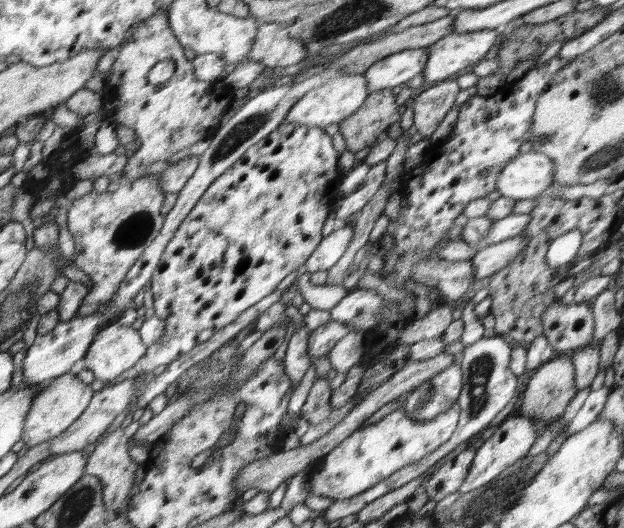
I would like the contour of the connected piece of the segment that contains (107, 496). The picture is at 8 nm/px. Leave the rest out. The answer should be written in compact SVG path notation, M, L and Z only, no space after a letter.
M132 421L130 425L123 428L119 426L111 432L109 436L104 437L96 448L90 453L85 473L96 475L102 482L103 504L106 505L108 511L116 511L121 508L128 499L132 497L130 494L135 493L134 479L135 471L137 471L138 463L129 456L127 441L130 437L137 433L137 430L142 426L142 421Z

